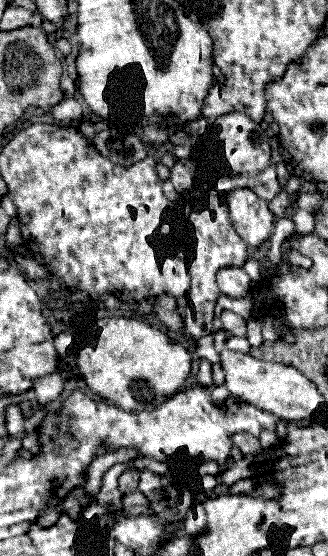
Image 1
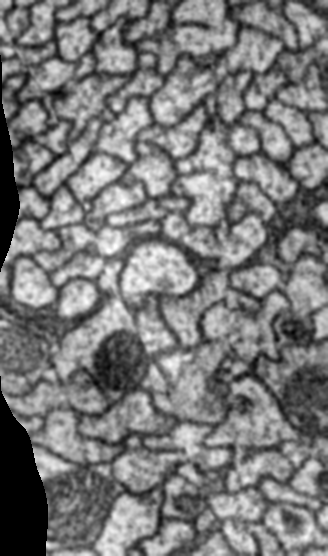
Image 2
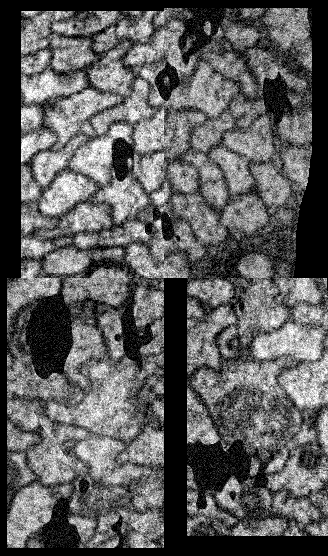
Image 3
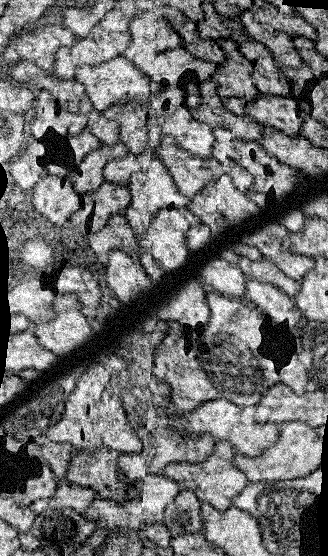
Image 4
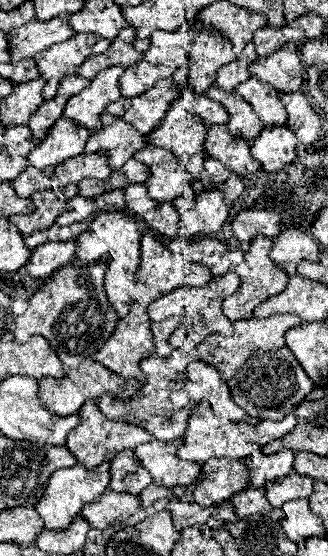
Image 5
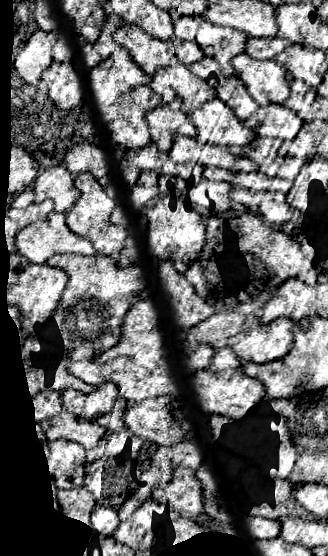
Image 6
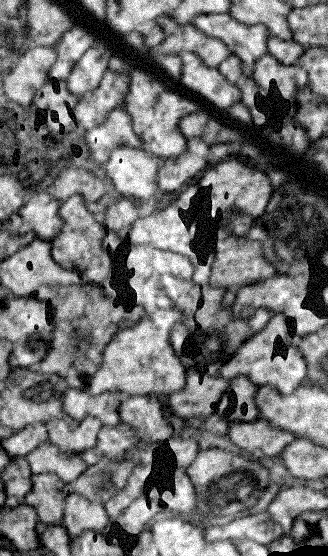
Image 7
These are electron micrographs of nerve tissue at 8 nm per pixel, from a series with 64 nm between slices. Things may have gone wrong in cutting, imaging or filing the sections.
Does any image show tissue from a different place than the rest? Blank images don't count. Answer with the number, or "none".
1

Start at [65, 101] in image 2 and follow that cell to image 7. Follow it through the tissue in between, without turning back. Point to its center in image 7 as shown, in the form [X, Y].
[249, 43]

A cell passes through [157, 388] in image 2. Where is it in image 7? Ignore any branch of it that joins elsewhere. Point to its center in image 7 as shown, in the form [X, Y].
[235, 264]

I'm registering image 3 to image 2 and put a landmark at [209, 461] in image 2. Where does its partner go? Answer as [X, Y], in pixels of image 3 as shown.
[119, 477]

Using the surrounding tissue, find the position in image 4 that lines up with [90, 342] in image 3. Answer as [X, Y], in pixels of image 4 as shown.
[169, 366]

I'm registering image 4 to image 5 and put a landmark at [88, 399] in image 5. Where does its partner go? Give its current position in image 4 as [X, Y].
[225, 436]

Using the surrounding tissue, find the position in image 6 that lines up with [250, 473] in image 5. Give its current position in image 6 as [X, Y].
[119, 417]

